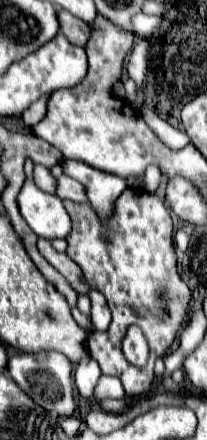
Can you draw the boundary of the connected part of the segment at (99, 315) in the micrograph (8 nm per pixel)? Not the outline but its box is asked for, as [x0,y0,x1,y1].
[89,290,111,330]

